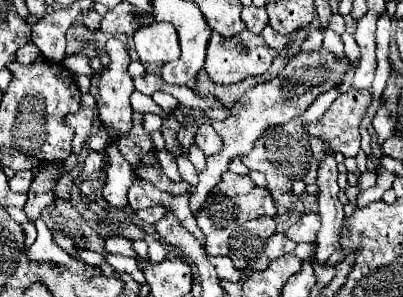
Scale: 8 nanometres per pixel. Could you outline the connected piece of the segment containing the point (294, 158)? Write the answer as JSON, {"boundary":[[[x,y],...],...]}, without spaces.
{"boundary":[[[345,32],[341,38],[343,38],[343,42],[345,42],[345,54],[349,56],[349,60],[352,64],[352,67],[344,76],[343,84],[337,89],[320,94],[302,116],[295,116],[291,122],[287,122],[287,124],[283,124],[283,126],[271,126],[269,130],[265,130],[263,136],[257,138],[253,150],[241,158],[241,162],[243,162],[249,170],[257,170],[257,172],[263,172],[263,174],[265,174],[265,178],[267,178],[267,182],[269,182],[267,190],[269,190],[271,196],[273,196],[277,214],[289,212],[289,208],[291,208],[291,196],[293,196],[293,194],[291,194],[291,182],[293,182],[293,180],[301,180],[301,178],[309,172],[311,146],[309,146],[309,136],[307,136],[307,132],[303,130],[303,124],[319,120],[330,108],[331,104],[341,94],[347,92],[354,78],[355,70],[359,64],[359,46],[357,46],[353,34],[349,34],[349,32]]]}

